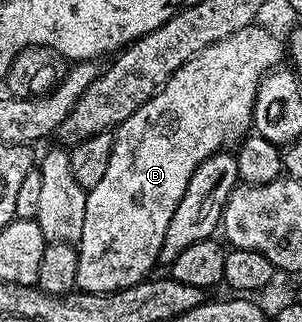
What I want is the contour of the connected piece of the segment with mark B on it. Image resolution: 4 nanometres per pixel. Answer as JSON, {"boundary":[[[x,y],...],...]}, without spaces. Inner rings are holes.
{"boundary":[[[258,26],[239,30],[219,42],[207,46],[207,50],[195,54],[195,58],[191,58],[183,66],[179,66],[179,70],[175,70],[173,77],[150,100],[143,102],[143,106],[139,106],[139,110],[135,110],[135,114],[131,114],[131,118],[127,118],[127,122],[123,122],[115,129],[111,162],[107,165],[107,174],[103,174],[99,186],[90,188],[87,192],[87,215],[83,218],[83,238],[81,243],[76,245],[77,257],[79,258],[76,287],[80,291],[118,292],[127,286],[135,286],[140,280],[146,279],[152,273],[149,271],[153,267],[158,267],[161,259],[161,247],[167,234],[167,226],[171,226],[171,214],[175,214],[175,206],[179,206],[179,198],[183,198],[183,190],[187,190],[187,182],[191,182],[191,174],[195,174],[197,167],[207,158],[214,156],[216,152],[222,151],[226,146],[236,145],[250,135],[253,128],[253,107],[257,97],[257,88],[261,85],[261,80],[265,75],[274,71],[282,63],[281,56],[283,60],[283,44],[276,35]]]}

